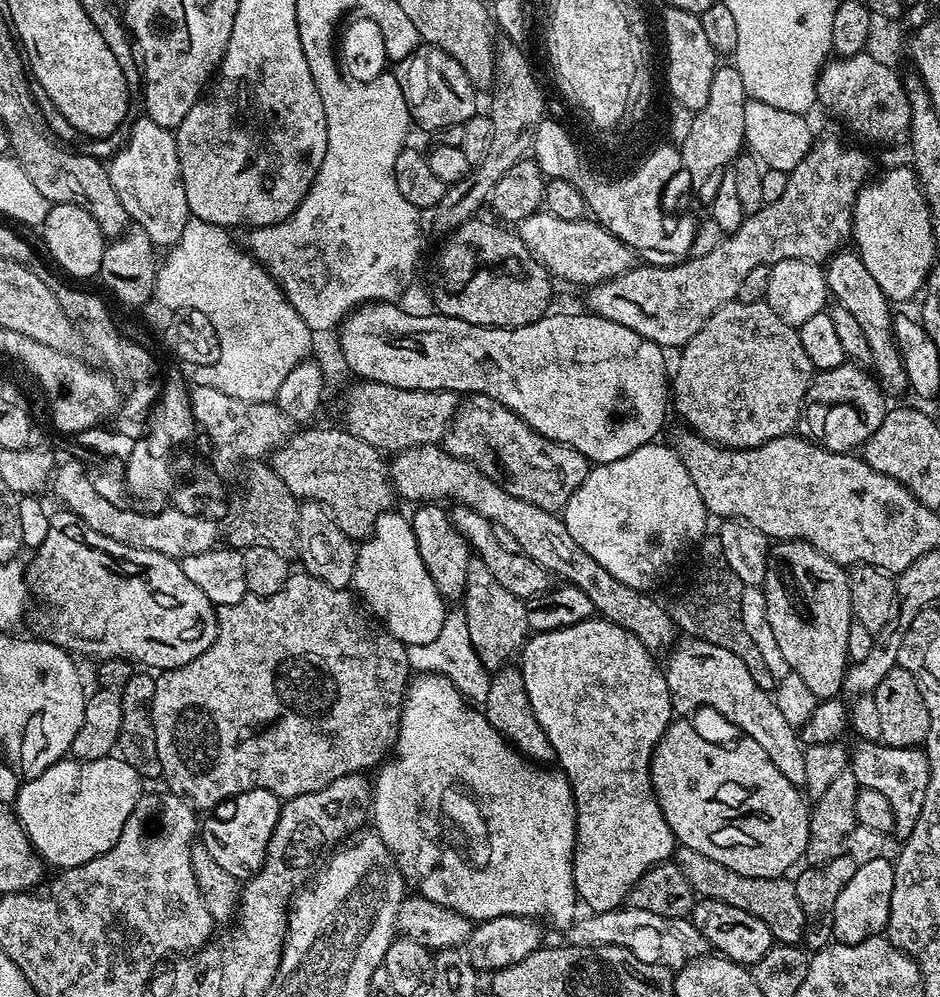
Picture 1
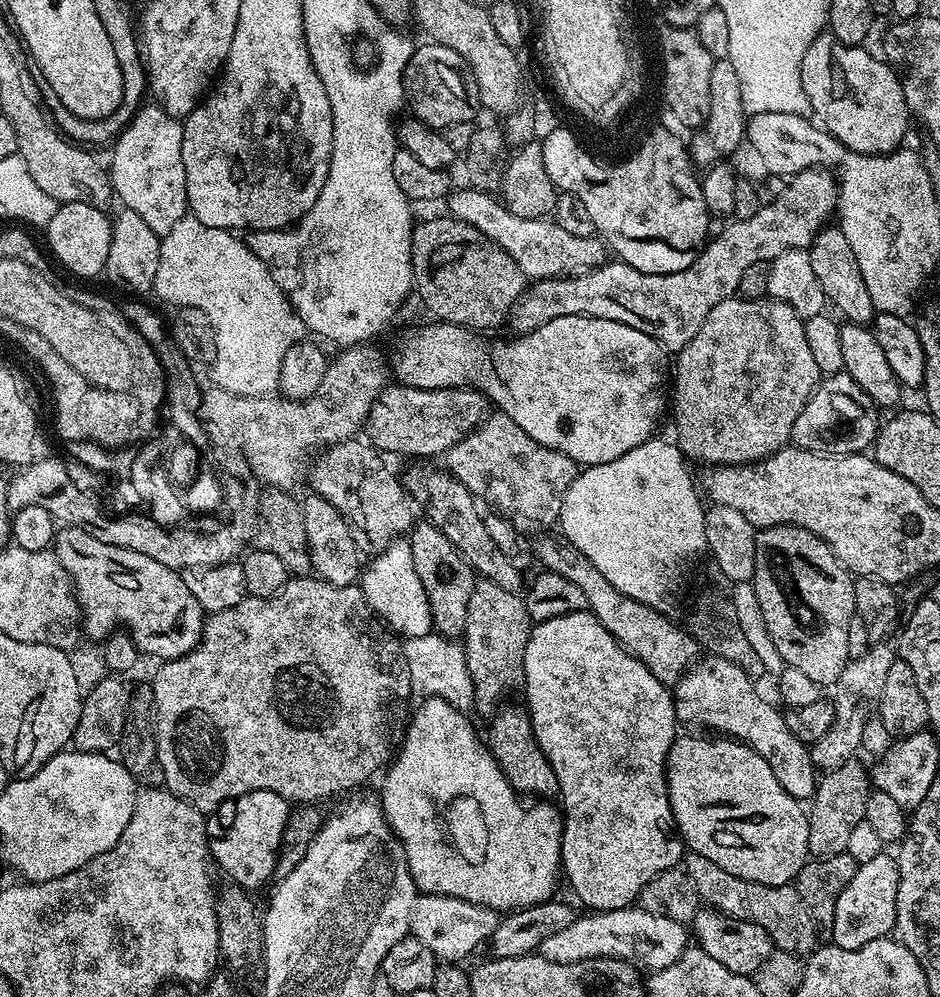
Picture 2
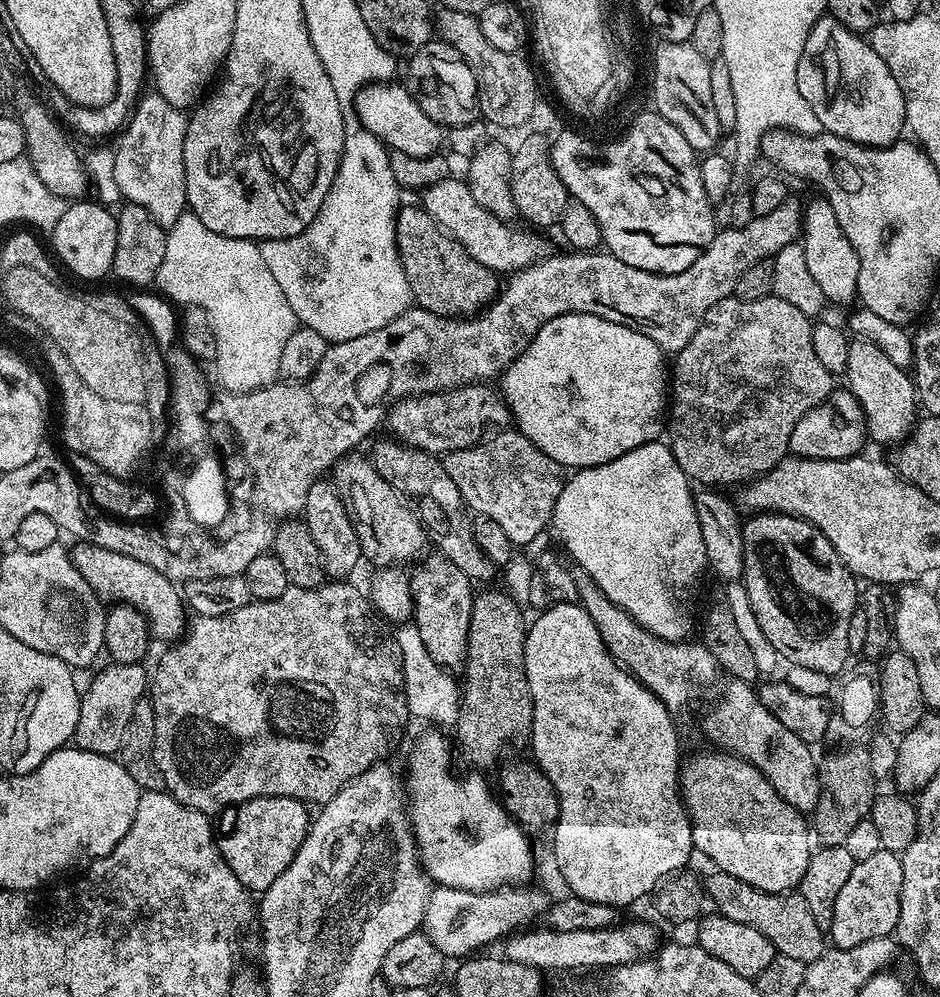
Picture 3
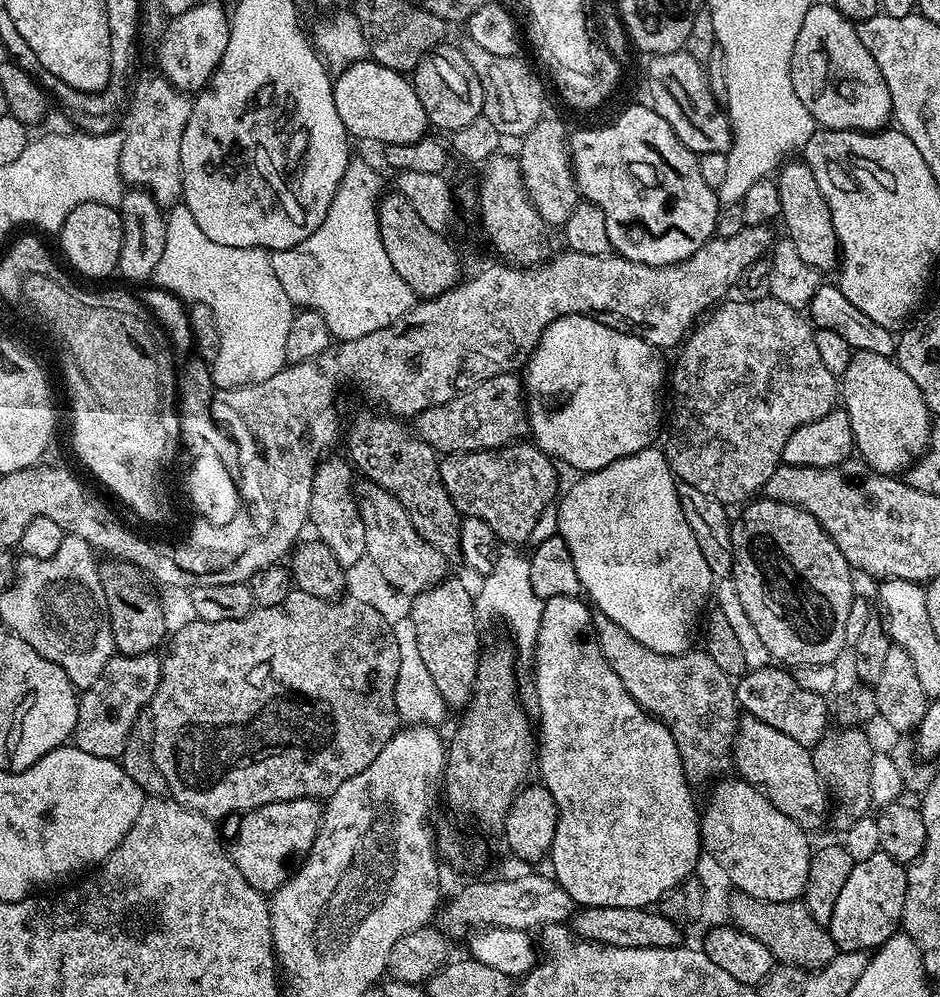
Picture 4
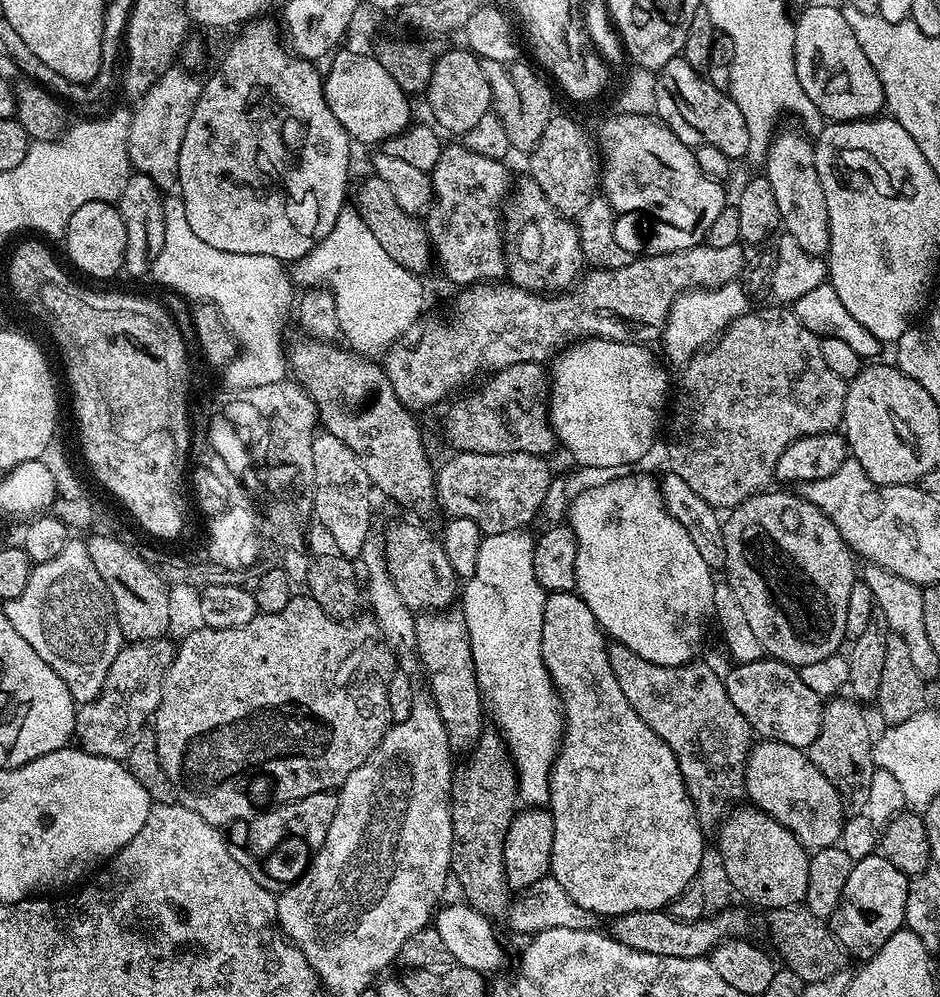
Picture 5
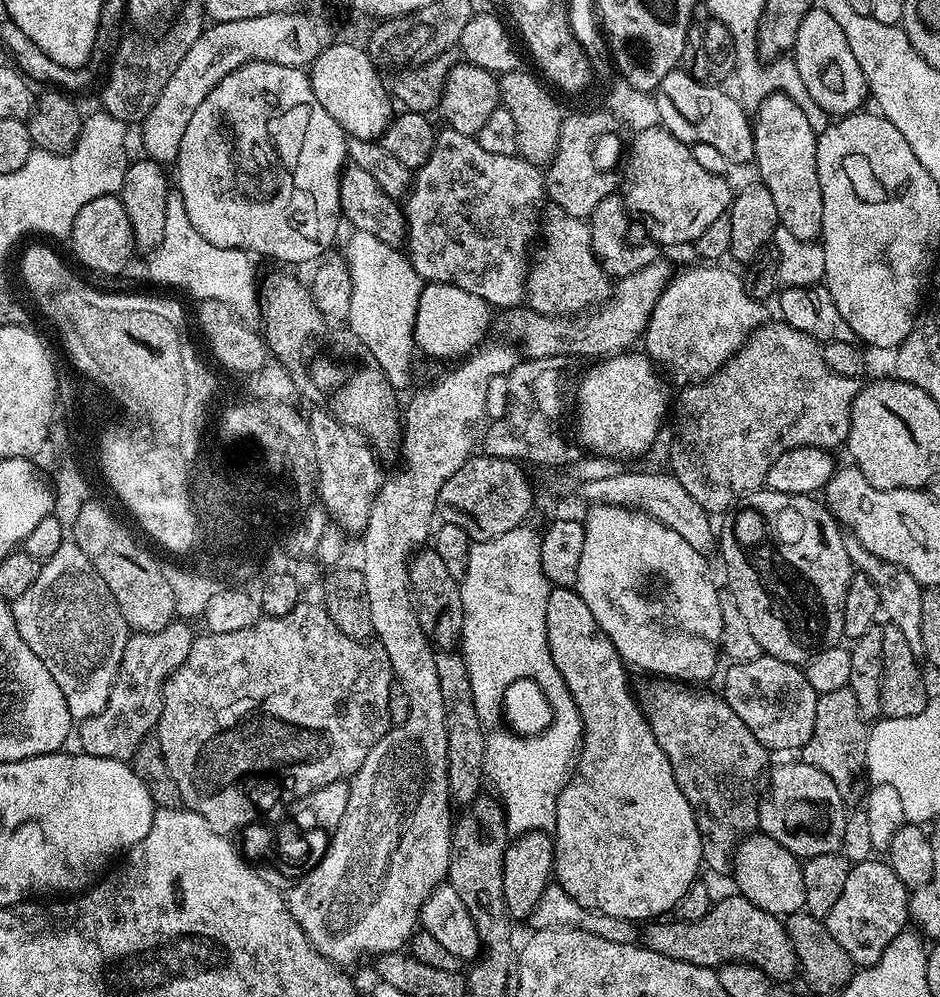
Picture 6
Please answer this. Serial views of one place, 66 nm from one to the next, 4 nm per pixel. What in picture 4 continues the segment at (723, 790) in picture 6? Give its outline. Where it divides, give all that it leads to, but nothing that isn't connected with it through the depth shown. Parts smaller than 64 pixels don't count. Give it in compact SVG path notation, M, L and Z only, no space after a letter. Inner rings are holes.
M600 613L593 615L593 633L599 649L602 650L602 656L606 658L610 670L614 670L614 674L622 678L622 686L626 686L630 698L634 698L634 702L638 702L638 706L642 706L653 718L663 722L670 734L674 734L674 742L682 758L682 770L689 784L708 786L727 777L734 768L732 749L736 746L738 717L742 709L736 703L733 681L725 672L718 670L718 662L714 662L714 658L710 658L708 652L700 648L691 648L682 655L656 655L640 642L636 642L616 622L610 621L610 618Z

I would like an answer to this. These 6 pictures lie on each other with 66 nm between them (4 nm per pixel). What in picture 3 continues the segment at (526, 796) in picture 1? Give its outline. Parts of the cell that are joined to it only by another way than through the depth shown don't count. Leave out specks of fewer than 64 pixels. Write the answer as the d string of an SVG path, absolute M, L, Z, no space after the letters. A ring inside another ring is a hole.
M428 732L412 748L412 757L408 760L408 776L406 772L406 803L408 805L408 821L412 824L412 836L416 840L416 849L420 851L420 865L424 867L429 881L433 885L442 888L457 888L458 890L470 890L471 892L492 892L496 888L506 888L509 886L524 886L529 883L532 876L532 844L529 833L521 828L499 799L492 797L492 788L483 780L483 775L468 774L472 776L455 776L452 773L452 756L454 760L454 748L440 732Z

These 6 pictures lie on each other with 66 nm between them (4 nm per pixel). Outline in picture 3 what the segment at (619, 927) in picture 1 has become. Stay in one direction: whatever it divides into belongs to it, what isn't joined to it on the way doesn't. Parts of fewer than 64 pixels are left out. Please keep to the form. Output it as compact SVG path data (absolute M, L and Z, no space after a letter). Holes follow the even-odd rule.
M620 922L602 930L566 930L565 932L554 932L547 926L541 926L537 932L528 931L532 930L524 930L507 937L503 945L505 946L503 955L522 966L538 968L544 974L552 971L572 972L575 968L611 970L622 964L632 964L635 960L643 960L653 955L658 948L656 928L652 924Z

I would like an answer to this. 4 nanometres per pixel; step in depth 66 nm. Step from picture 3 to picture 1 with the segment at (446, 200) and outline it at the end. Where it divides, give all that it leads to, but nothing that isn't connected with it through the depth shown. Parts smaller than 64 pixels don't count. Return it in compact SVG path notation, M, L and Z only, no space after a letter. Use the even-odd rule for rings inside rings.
M541 210L519 221L518 235L548 273L556 278L561 276L572 284L601 284L634 267L632 249L592 218L563 220L552 212Z

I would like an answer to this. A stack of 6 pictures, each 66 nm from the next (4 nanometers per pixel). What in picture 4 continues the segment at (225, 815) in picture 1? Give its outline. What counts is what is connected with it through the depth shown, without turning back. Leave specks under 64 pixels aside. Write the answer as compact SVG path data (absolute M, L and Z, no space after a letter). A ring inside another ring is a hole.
M279 800L243 813L232 848L230 844L230 855L234 866L238 866L238 874L259 892L271 894L279 890L289 878L284 868L288 858L293 853L303 858L310 846L314 846L321 815L322 804L318 800Z

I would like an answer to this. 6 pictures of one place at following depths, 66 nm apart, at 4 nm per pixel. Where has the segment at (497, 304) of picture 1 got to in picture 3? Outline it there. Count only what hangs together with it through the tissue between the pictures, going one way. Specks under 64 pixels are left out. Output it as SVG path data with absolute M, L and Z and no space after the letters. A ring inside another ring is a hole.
M401 205L396 215L396 248L410 282L417 307L457 318L475 315L487 307L499 293L500 281L491 268L482 266L425 209Z

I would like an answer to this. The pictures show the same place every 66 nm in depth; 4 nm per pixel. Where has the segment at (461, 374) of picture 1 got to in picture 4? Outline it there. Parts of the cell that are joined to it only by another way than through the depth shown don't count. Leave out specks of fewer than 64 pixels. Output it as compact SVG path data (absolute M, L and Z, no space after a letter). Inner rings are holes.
M563 316L542 334L528 359L522 383L526 389L531 439L553 461L577 468L577 473L597 472L610 462L653 447L660 428L660 395L666 392L666 368L661 353L640 336L603 324L595 316Z

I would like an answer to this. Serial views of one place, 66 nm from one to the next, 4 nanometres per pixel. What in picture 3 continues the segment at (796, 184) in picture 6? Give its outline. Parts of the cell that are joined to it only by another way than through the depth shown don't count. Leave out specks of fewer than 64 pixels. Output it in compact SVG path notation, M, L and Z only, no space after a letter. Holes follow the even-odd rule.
M827 198L819 199L803 205L798 243L802 246L802 254L806 254L806 267L810 269L810 275L818 281L818 286L822 286L825 301L848 304L857 299L860 273L858 254L854 246L850 246L850 238L846 238L842 226L838 226L838 218L830 202Z

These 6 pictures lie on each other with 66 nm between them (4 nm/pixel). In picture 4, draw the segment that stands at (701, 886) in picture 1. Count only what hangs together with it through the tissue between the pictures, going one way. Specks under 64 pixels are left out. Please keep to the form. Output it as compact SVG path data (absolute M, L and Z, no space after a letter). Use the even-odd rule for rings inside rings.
M733 891L728 900L728 916L735 927L758 938L766 950L770 950L773 961L805 970L825 968L837 954L837 947L827 927L818 922L804 905L803 899L790 902L766 902L762 898L750 898L750 894Z

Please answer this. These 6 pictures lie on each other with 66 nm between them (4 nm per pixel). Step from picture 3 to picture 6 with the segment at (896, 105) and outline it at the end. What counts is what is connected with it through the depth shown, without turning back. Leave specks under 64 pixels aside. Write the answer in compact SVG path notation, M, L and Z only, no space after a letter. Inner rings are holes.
M813 6L806 18L802 18L802 26L798 26L794 59L806 90L810 90L810 98L814 98L814 102L822 106L829 117L849 116L865 107L864 99L867 101L870 93L862 66L858 66L858 58L854 58L854 50L850 50L850 42L846 42L842 26L830 18L824 7Z

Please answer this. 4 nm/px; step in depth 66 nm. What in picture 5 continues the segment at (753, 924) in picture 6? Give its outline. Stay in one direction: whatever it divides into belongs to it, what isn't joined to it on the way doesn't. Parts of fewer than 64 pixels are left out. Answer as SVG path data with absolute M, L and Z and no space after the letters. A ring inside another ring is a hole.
M724 908L717 916L711 916L691 924L674 918L668 910L638 910L634 914L615 917L611 921L610 934L622 942L622 946L630 946L646 954L662 954L666 958L704 958L724 941L749 935L748 916L742 909Z

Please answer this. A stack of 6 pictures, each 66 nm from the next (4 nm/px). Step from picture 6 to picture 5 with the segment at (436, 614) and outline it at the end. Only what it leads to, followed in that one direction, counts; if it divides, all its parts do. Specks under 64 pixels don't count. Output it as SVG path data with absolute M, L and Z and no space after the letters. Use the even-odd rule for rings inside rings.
M396 524L385 534L382 547L390 578L408 608L439 612L451 609L455 600L457 603L458 577L435 535L416 524Z

